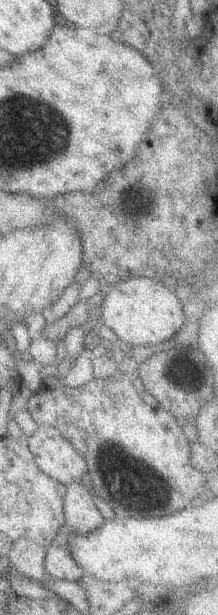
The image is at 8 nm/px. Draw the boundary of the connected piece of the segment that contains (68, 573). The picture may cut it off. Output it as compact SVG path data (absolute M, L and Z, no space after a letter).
M49 546L45 549L44 573L50 578L64 581L75 581L83 577L83 569L71 559L69 551L59 546Z

